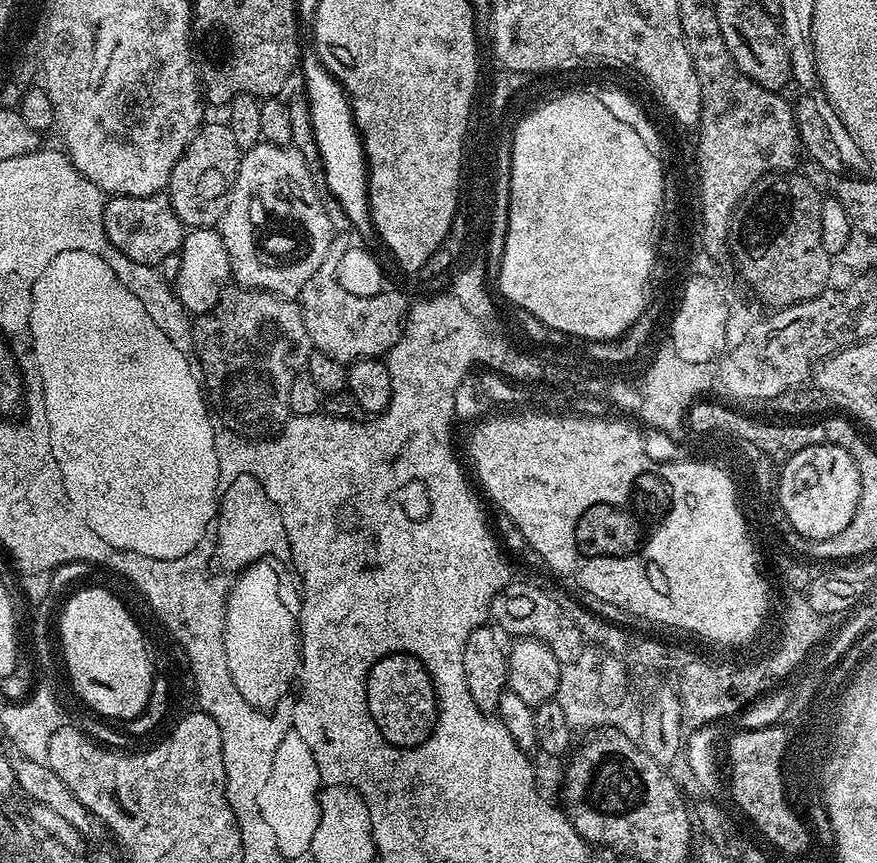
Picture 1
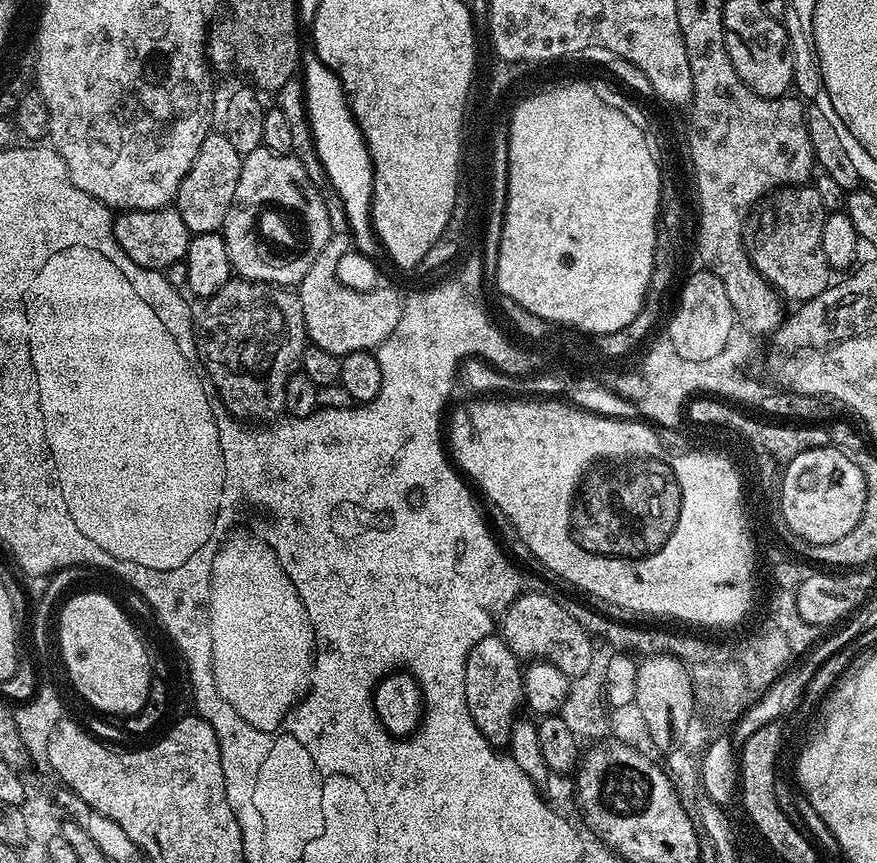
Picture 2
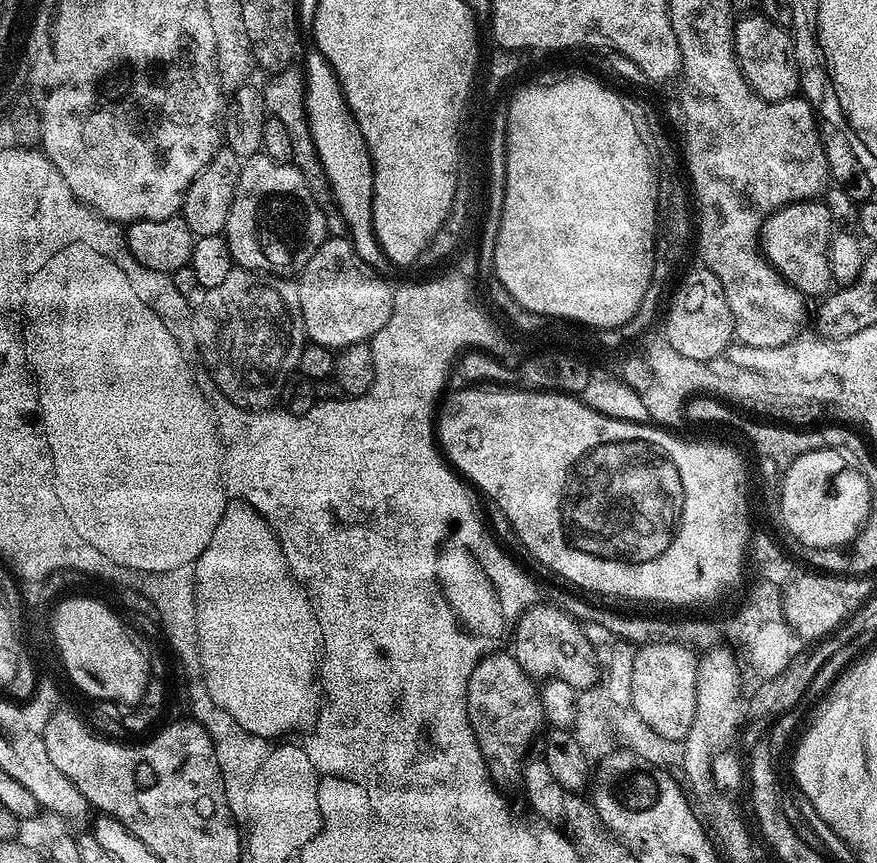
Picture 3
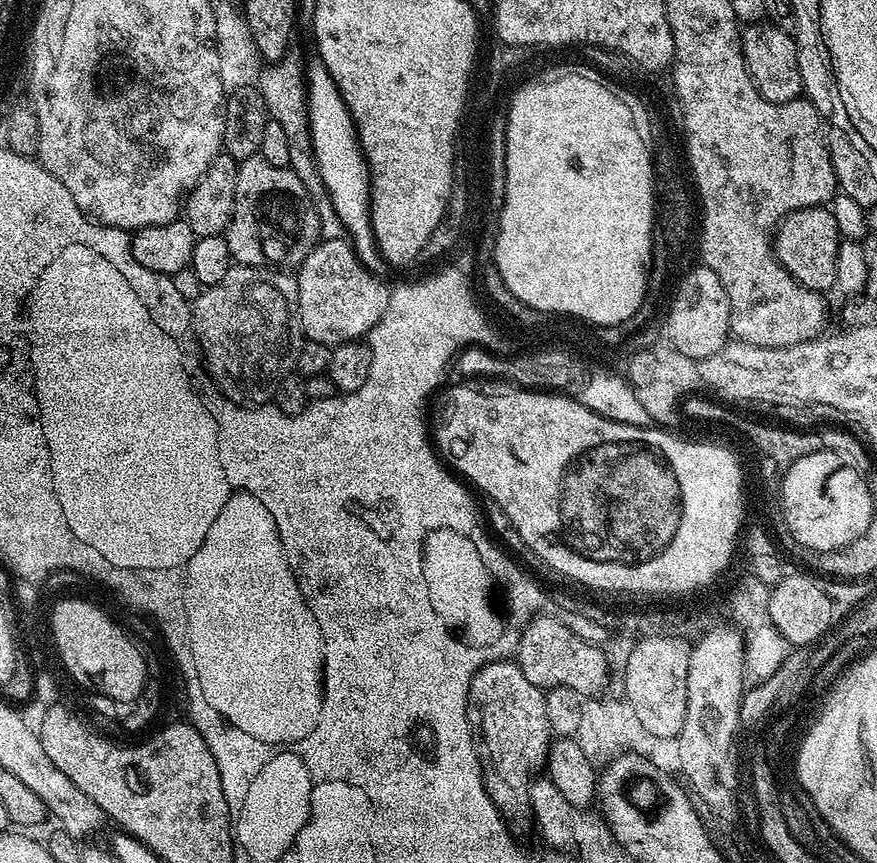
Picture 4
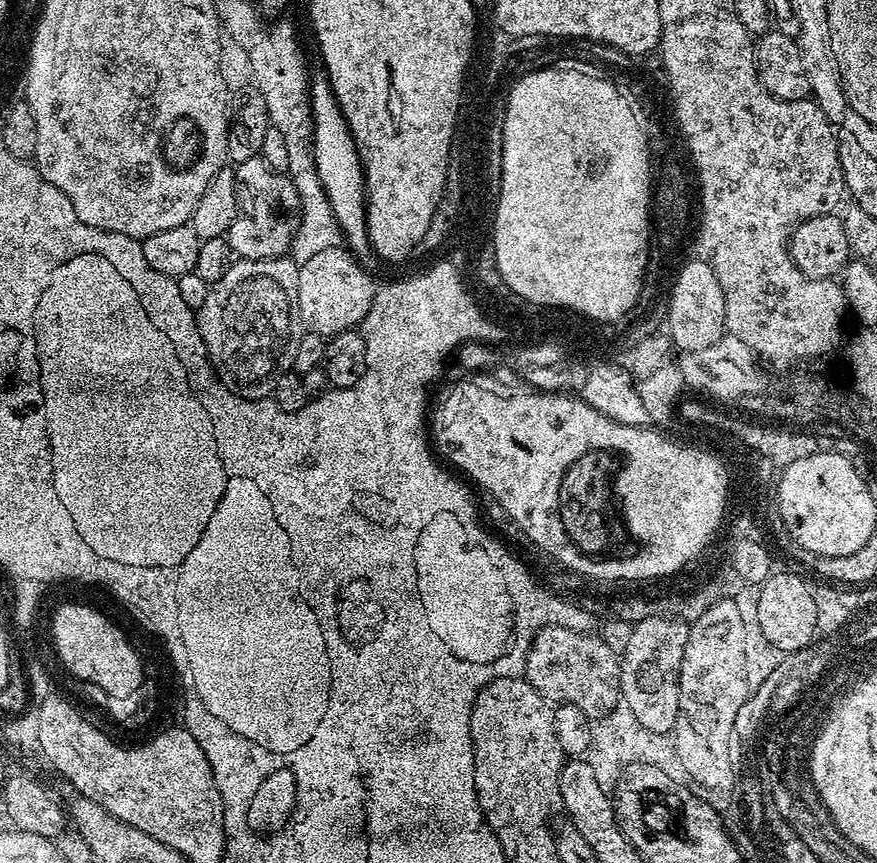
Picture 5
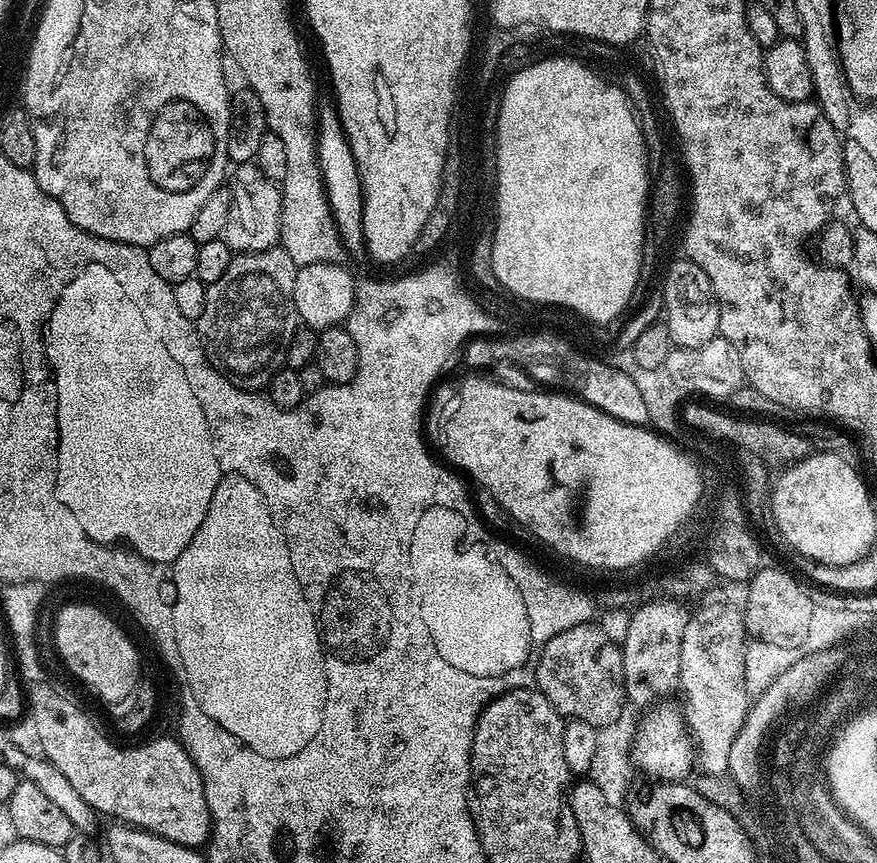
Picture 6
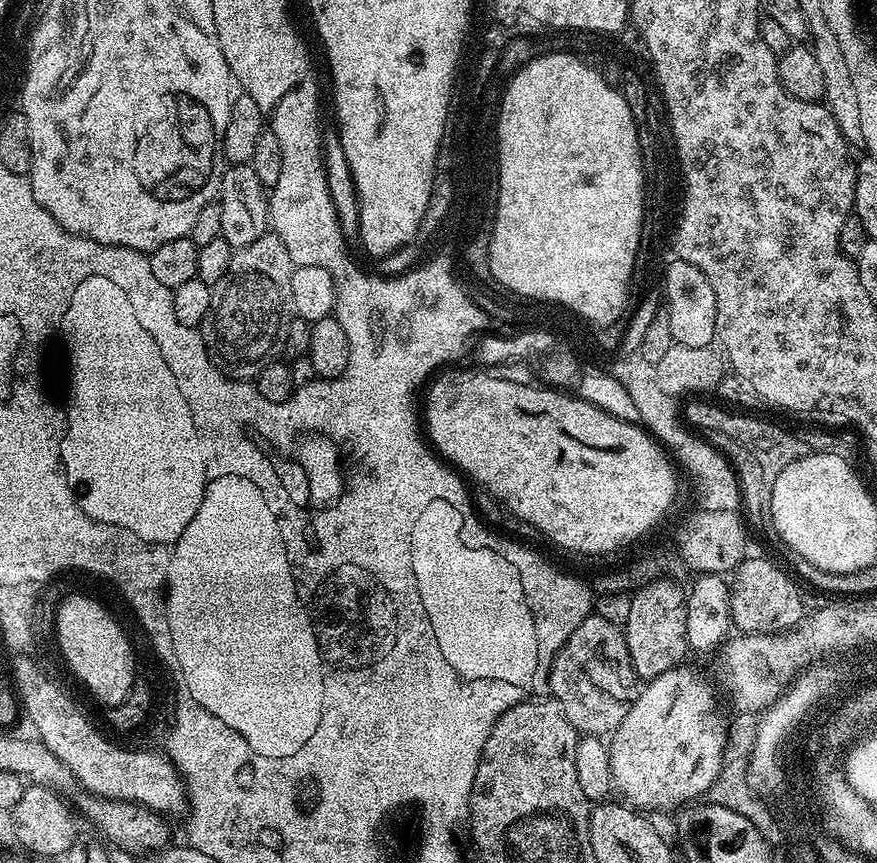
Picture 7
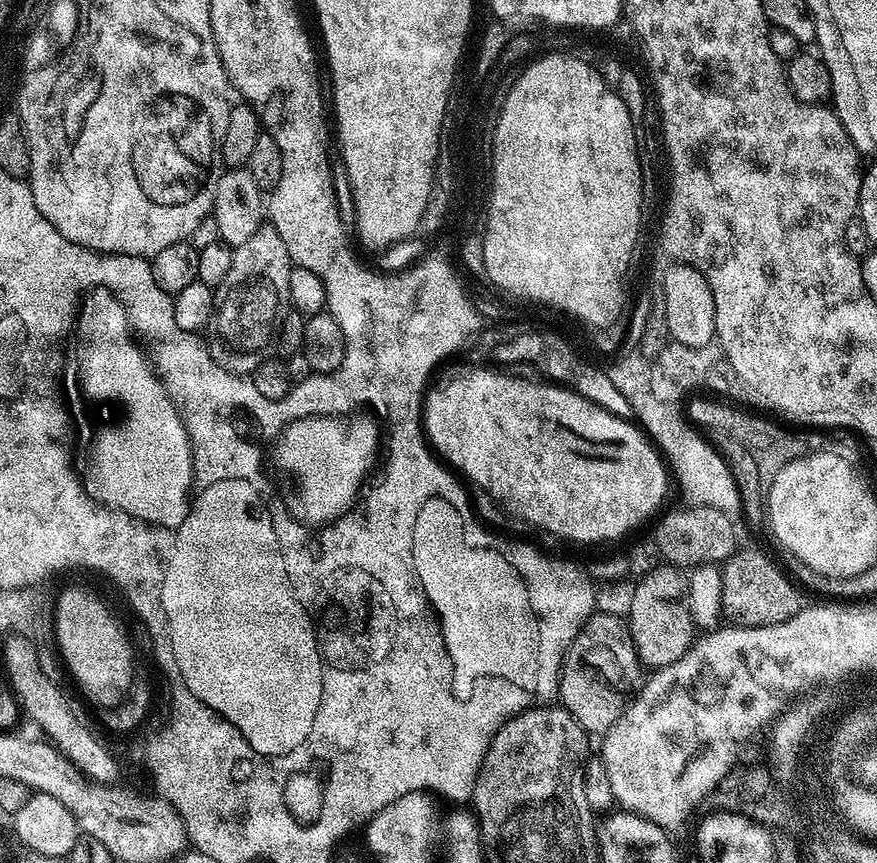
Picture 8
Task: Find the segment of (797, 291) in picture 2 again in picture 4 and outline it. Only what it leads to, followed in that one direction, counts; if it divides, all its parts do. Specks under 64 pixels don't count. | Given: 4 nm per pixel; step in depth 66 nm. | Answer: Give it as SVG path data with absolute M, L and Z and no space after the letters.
M828 206L803 208L797 212L791 212L774 229L774 251L778 262L802 286L821 294L827 293L827 288L830 290L836 288L836 263L841 241L838 222L834 222L834 214L831 207Z

